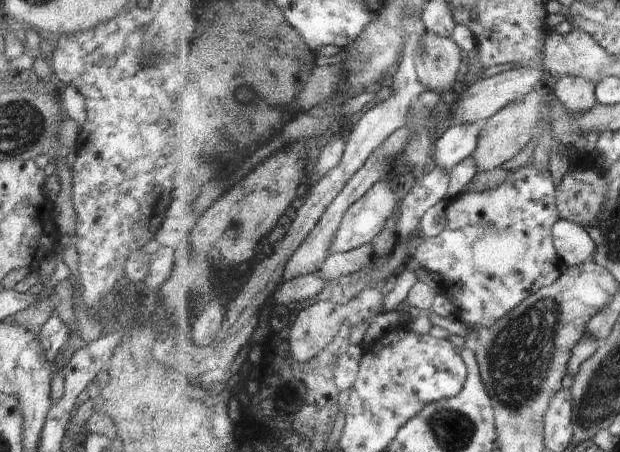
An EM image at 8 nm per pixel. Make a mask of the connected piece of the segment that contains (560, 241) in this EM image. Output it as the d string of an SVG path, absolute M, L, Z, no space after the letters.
M561 219L555 228L555 246L566 267L571 268L594 260L599 245L583 225Z

